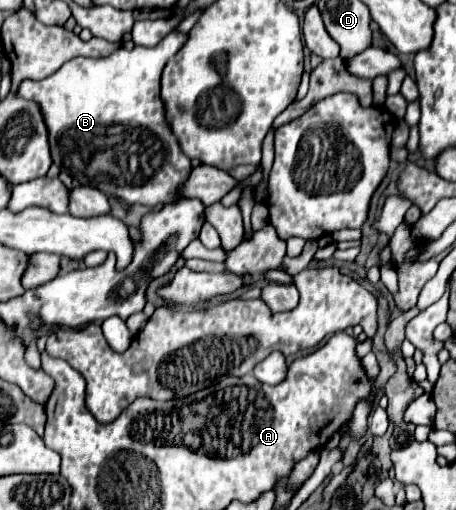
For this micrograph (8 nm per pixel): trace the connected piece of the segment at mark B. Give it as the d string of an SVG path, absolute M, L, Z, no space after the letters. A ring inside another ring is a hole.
M174 30L152 48L134 46L132 50L118 48L118 52L102 58L72 58L44 80L24 80L20 84L20 96L40 104L50 132L54 164L60 170L66 166L70 176L74 176L80 184L94 186L106 196L120 196L128 204L154 208L178 200L178 186L190 176L192 166L190 158L182 152L178 138L170 132L160 96L160 76L162 68L182 48L184 40L188 40L188 34Z

